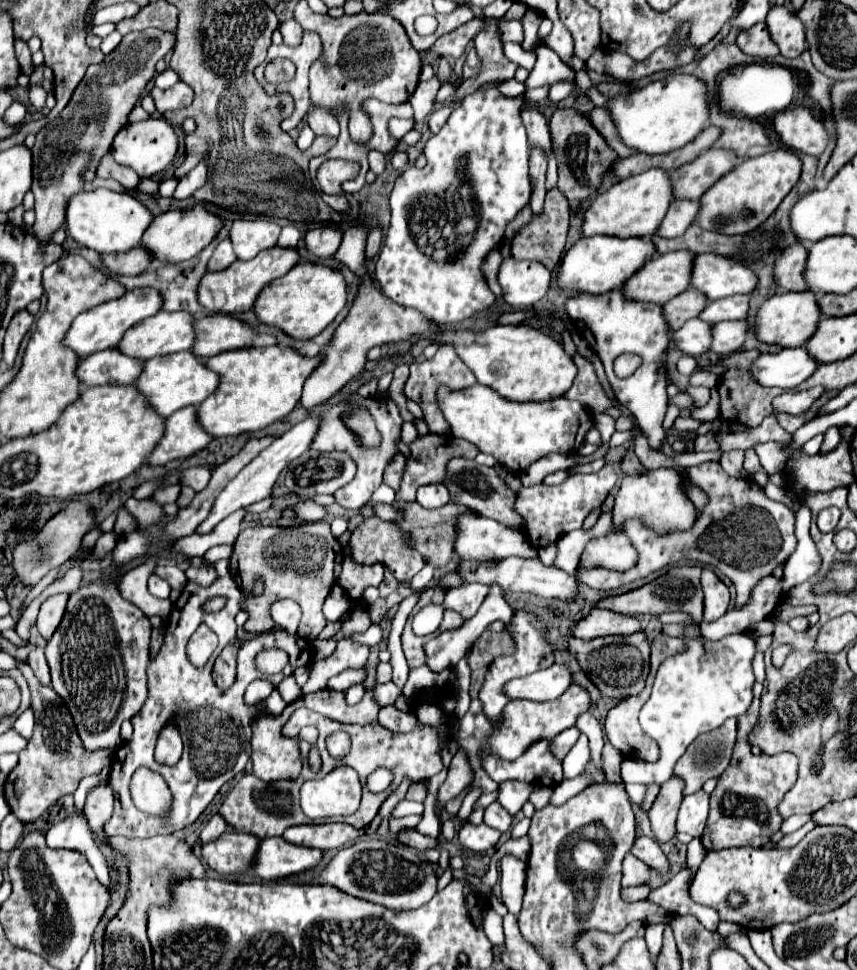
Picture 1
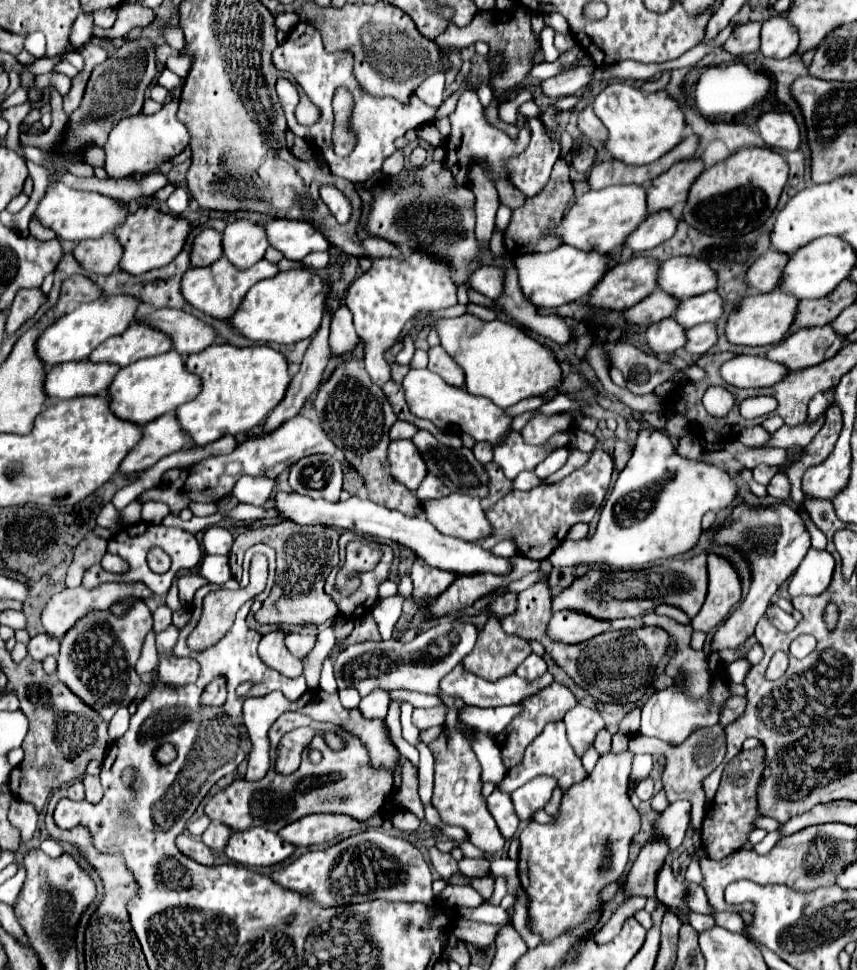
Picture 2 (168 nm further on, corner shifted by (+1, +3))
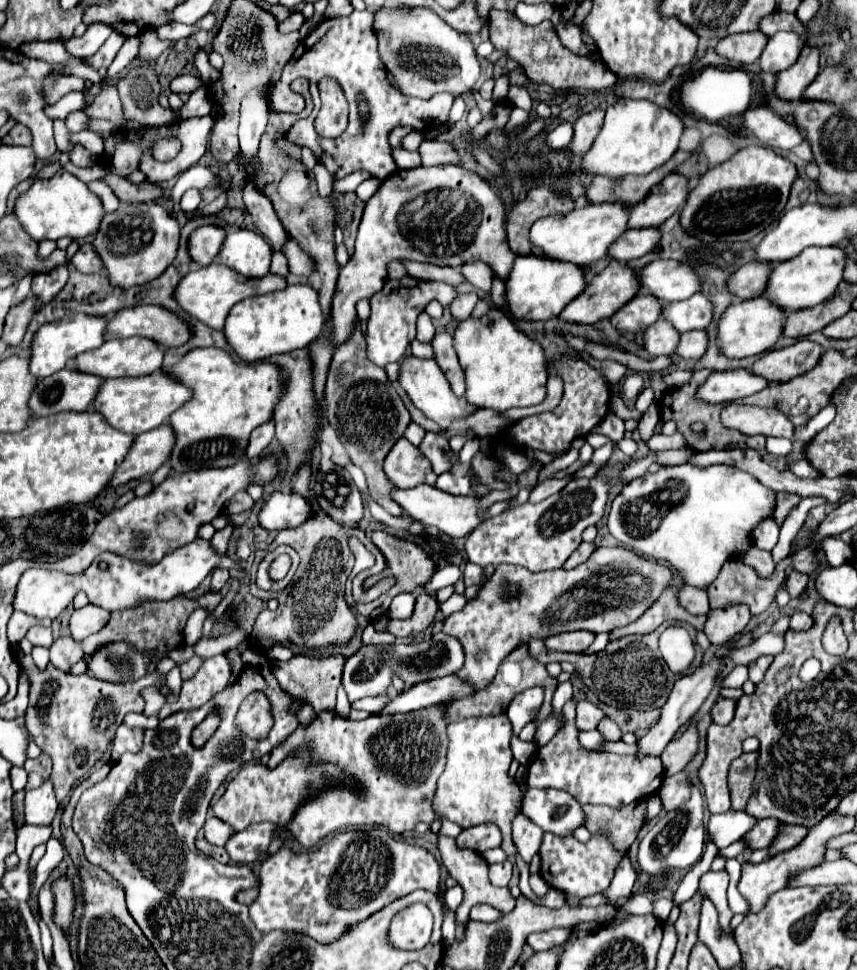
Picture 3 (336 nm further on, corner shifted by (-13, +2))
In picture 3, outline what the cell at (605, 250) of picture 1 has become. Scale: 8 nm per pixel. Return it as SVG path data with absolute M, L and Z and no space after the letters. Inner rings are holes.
M537 255L517 257L507 283L509 309L517 319L553 319L575 299L575 295L579 297L579 293L583 293L583 289L587 287L587 273L587 267L569 265L569 261L547 261L547 257Z

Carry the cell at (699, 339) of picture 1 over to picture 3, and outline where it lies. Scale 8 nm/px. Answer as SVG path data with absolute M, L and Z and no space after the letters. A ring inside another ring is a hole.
M659 319L655 325L651 325L645 331L645 349L651 355L673 355L675 353L675 345L679 345L679 337L681 333L671 329L671 325L667 325L667 321Z

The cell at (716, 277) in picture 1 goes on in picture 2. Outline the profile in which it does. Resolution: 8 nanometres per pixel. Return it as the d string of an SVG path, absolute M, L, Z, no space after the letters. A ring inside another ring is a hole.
M675 256L661 264L659 276L657 276L657 288L671 294L673 298L691 298L705 292L711 292L717 288L717 276L713 276L713 270L703 260L693 260L691 256Z

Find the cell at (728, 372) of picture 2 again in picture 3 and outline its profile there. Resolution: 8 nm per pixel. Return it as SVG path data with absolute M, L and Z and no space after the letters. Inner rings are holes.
M733 369L733 371L715 371L709 379L699 387L697 397L705 403L731 403L753 393L759 393L769 383L763 377L755 377L747 373L747 369Z

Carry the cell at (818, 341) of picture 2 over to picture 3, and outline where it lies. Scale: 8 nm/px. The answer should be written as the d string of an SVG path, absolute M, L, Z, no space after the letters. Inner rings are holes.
M801 339L795 345L773 349L763 353L753 363L753 373L765 377L767 381L789 381L791 377L803 375L819 363L825 349L809 339Z

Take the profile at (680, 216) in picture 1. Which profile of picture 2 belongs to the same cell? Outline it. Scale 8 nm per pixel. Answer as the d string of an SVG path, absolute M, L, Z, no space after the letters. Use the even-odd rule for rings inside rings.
M667 210L657 212L657 214L649 214L639 224L639 228L625 238L625 246L629 246L635 254L651 250L673 236L673 232L677 230L677 222L679 220L673 218L671 212L667 212Z

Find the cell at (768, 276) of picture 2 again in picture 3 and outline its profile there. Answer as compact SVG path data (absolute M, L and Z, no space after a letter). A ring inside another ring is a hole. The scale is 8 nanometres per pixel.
M751 261L729 277L729 291L739 301L761 297L763 289L767 289L767 273L771 273L771 265Z

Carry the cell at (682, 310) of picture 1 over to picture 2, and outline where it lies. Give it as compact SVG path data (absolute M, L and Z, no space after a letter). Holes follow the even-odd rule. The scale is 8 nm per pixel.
M655 290L633 308L627 308L623 312L623 318L629 326L649 326L657 320L669 318L677 304L679 300L673 300L673 296L665 296L665 292Z

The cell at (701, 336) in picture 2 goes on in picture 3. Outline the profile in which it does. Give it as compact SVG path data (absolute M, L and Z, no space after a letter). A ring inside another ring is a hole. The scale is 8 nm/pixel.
M687 331L681 333L681 343L677 347L677 355L683 359L693 359L699 361L709 345L709 337L707 331Z

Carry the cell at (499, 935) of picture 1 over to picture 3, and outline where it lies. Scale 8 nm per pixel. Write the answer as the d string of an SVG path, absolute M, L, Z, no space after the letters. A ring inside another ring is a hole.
M517 809L513 819L513 843L525 863L531 863L531 857L539 851L541 837L543 837L543 829L527 821L527 817L523 817L523 811Z

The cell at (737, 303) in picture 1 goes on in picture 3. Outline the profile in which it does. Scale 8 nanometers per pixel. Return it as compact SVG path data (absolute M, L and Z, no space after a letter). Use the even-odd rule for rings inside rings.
M697 293L687 301L667 303L663 305L663 319L681 333L693 329L707 329L713 319L711 301L703 297L703 293Z

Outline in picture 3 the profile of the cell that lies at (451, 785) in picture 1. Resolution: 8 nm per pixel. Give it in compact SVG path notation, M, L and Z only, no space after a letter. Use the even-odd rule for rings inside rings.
M505 713L469 717L447 725L447 765L437 781L437 793L433 801L437 815L445 815L449 821L461 825L463 829L481 823L495 823L501 829L501 849L507 855L517 853L511 841L511 819L515 817L515 809L521 803L519 785L515 783L515 779L509 779L507 775L509 765L513 761L513 753L509 749L511 735L511 721Z

